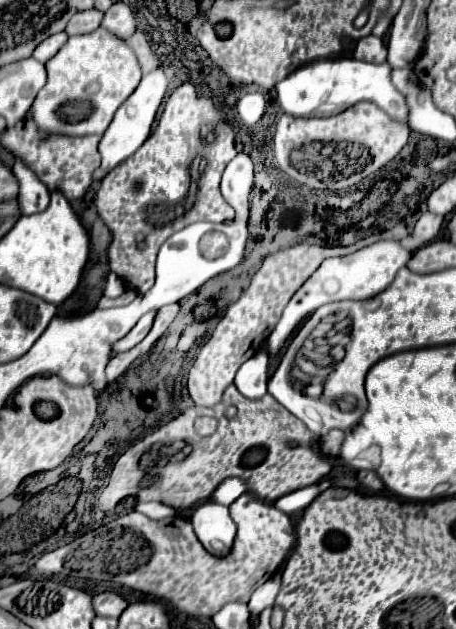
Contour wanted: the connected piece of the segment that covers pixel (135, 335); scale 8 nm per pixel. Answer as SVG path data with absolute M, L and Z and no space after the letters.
M156 311L144 315L144 317L132 327L132 331L130 331L124 339L116 341L116 343L112 345L112 355L116 355L116 353L124 353L124 351L132 349L134 345L138 345L138 343L148 335L148 331L150 331L150 327L152 327L152 321L154 321L154 315L156 315Z

